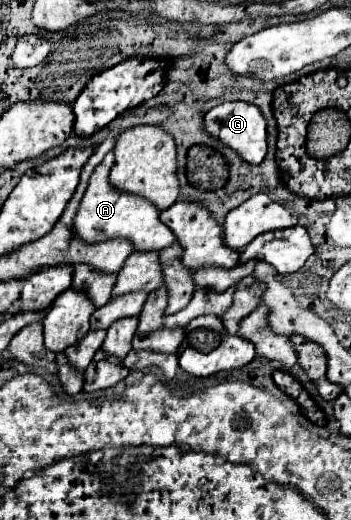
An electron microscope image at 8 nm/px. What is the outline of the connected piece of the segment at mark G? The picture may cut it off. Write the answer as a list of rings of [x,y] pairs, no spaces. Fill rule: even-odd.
[[[238,101],[238,103],[222,103],[218,107],[212,107],[212,111],[204,115],[204,131],[220,139],[220,143],[224,143],[226,147],[234,149],[250,165],[262,163],[266,155],[266,121],[260,109],[252,103]]]

